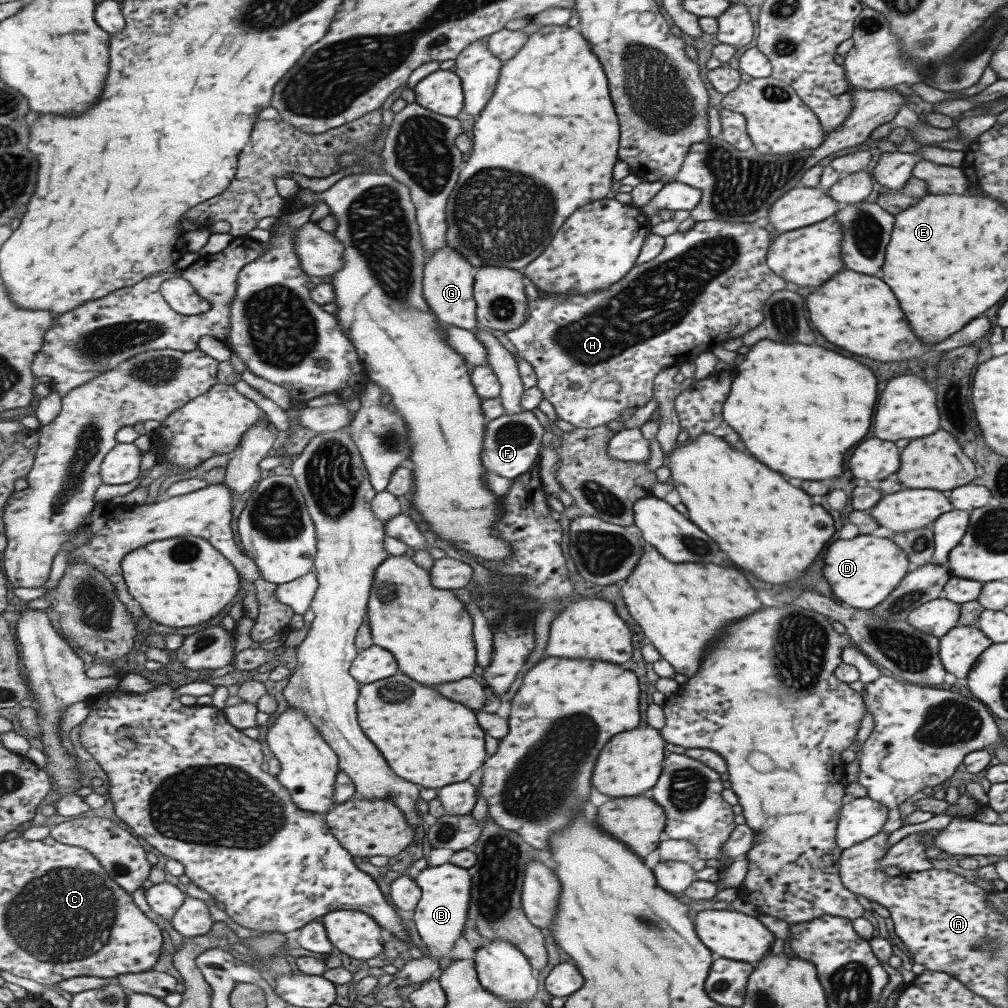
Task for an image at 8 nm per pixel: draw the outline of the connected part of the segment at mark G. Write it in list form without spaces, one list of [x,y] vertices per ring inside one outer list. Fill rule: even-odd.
[[[445,246],[443,250],[435,252],[432,257],[426,259],[424,297],[441,323],[470,331],[481,326],[477,316],[478,302],[474,294],[477,272],[479,272],[478,268],[474,267],[473,263],[469,262],[469,259],[460,251],[451,246]]]

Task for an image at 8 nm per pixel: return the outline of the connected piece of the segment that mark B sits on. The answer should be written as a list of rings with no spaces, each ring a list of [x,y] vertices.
[[[450,862],[441,866],[426,867],[415,877],[416,883],[422,888],[422,897],[414,910],[414,922],[418,934],[428,947],[428,955],[419,959],[408,959],[405,967],[399,968],[399,976],[407,978],[410,984],[424,983],[435,977],[439,978],[439,960],[447,956],[457,940],[463,936],[467,921],[470,921],[470,906],[472,905],[472,890],[474,882],[469,870],[455,866]]]

